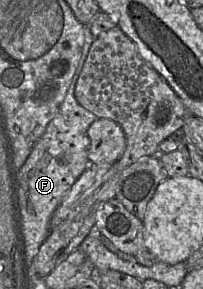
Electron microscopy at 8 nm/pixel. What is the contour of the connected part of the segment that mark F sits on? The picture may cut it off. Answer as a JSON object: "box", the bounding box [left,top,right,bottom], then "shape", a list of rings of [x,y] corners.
{"box":[19,25,98,267],"shape":[[[85,25],[82,54],[65,99],[56,116],[48,124],[45,133],[33,147],[24,165],[19,168],[21,207],[19,231],[24,240],[28,267],[32,265],[41,245],[50,233],[50,223],[54,212],[89,166],[90,139],[88,129],[98,117],[79,104],[75,97],[75,89],[95,38],[89,27]]]}

